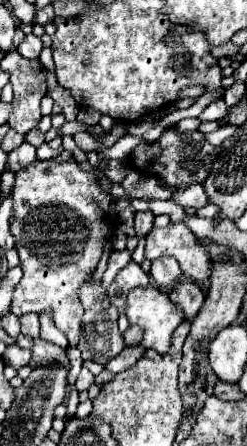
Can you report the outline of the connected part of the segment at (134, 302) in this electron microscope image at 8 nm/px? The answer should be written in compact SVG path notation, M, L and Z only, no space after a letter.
M155 286L131 290L127 296L125 314L129 318L129 324L141 326L145 330L141 346L157 350L159 354L165 354L169 350L173 330L185 322L181 308L169 300L167 292Z

